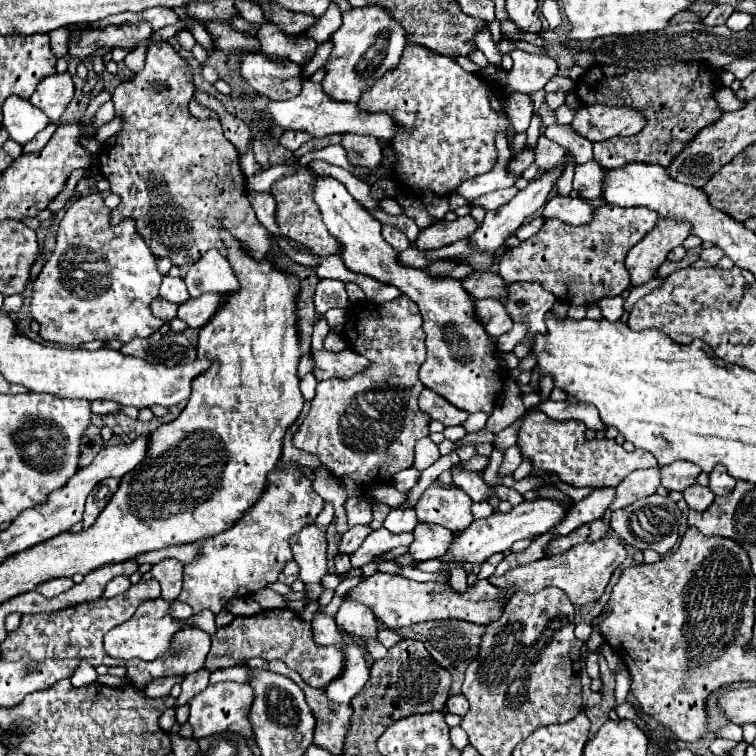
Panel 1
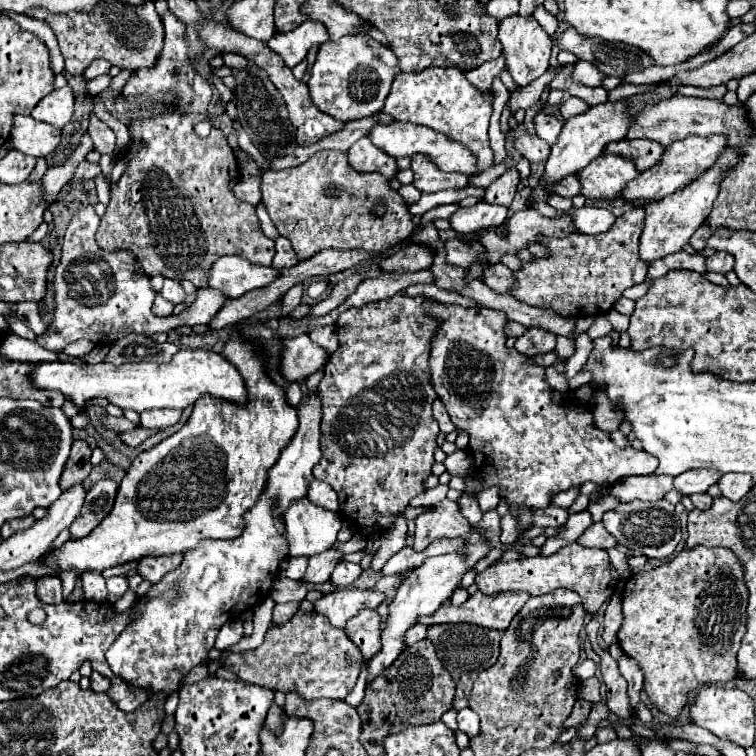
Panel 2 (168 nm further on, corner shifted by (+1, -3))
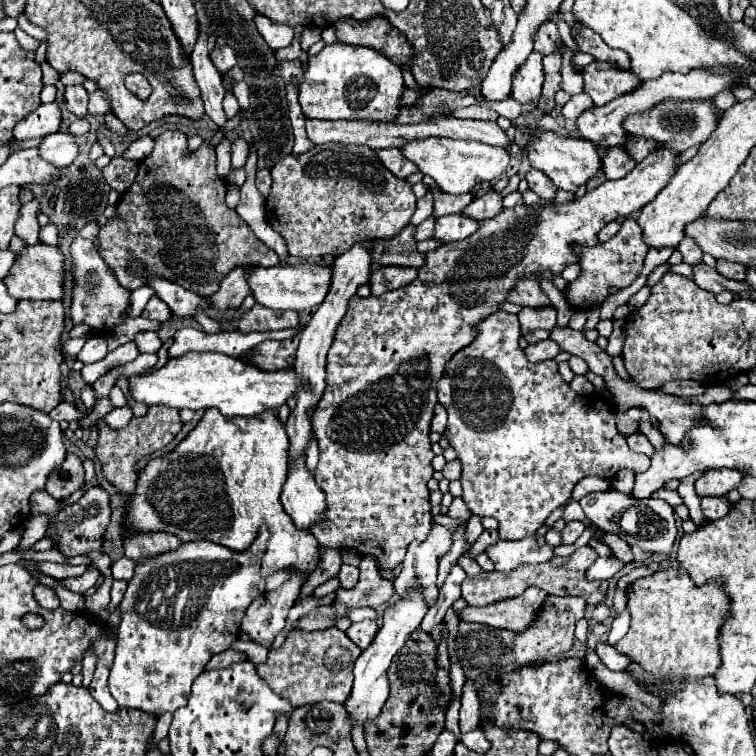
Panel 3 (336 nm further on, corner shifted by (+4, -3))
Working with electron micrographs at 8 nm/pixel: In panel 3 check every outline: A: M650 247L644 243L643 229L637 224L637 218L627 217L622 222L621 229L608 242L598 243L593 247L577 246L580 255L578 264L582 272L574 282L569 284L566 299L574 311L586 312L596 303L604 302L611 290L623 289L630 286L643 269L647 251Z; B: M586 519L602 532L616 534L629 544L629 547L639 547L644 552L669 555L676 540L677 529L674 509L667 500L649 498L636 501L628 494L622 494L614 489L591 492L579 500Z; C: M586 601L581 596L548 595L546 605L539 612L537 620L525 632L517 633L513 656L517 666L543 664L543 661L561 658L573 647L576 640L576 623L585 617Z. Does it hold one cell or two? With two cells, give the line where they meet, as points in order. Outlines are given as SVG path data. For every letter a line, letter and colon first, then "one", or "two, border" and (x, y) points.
A: one
B: one
C: one

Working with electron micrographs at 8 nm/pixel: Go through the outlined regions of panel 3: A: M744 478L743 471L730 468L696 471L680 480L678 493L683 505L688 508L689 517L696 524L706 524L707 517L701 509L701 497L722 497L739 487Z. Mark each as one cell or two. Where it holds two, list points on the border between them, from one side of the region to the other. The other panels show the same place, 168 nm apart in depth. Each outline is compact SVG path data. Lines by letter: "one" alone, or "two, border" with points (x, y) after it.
A: two, border (705, 473), (694, 482), (694, 489), (700, 497)

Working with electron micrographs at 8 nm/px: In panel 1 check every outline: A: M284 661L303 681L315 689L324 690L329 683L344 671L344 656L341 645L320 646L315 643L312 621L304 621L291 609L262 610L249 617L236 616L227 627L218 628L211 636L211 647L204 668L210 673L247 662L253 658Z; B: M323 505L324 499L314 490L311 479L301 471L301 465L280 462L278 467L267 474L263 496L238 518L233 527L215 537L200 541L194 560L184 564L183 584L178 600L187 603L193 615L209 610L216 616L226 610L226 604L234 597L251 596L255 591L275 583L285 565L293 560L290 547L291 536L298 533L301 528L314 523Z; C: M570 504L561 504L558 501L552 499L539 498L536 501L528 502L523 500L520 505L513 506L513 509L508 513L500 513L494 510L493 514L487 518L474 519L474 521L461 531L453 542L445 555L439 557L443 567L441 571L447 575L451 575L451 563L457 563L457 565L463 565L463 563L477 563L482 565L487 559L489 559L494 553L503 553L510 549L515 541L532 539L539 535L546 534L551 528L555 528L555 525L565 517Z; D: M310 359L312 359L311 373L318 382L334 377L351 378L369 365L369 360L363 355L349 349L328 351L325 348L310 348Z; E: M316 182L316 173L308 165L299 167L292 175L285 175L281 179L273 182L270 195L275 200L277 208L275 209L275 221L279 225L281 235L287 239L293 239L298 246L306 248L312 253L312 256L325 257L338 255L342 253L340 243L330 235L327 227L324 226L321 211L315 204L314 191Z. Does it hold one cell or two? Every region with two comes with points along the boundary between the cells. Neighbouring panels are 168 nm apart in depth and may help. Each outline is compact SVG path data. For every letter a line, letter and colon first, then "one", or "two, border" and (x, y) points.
A: one
B: one
C: one
D: one
E: one

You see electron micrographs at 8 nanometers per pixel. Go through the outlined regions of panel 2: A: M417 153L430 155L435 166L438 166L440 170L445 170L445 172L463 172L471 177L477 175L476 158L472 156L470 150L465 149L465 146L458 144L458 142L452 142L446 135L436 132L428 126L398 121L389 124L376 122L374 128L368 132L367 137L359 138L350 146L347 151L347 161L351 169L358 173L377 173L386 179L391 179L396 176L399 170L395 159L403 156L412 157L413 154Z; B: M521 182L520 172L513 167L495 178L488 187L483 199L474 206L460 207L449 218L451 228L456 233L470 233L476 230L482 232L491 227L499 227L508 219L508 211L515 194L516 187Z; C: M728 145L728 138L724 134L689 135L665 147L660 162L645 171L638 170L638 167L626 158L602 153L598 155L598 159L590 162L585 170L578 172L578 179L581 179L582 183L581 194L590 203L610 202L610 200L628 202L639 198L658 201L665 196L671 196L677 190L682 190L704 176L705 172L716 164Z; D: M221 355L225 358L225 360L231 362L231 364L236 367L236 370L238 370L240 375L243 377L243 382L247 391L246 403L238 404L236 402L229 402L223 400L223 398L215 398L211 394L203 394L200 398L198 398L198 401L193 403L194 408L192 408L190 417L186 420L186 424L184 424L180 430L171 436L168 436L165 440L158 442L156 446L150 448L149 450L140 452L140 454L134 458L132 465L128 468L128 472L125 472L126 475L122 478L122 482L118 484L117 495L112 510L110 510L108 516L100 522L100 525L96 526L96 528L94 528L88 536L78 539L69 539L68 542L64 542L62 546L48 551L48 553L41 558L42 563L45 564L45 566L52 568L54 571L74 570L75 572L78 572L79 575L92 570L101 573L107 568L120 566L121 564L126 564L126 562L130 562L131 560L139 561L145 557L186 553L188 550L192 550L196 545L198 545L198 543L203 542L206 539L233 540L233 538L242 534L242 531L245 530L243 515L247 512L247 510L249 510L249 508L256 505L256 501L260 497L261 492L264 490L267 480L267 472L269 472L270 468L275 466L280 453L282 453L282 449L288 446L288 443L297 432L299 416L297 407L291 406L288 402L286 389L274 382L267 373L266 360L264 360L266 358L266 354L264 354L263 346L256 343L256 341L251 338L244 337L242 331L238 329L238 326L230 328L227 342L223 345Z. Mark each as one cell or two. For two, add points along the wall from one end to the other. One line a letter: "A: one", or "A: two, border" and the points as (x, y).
A: two, border (366, 137), (380, 149), (394, 159)
B: two, border (482, 199), (494, 203), (502, 203), (507, 207)
C: two, border (641, 171), (623, 189), (622, 194), (627, 201)
D: one

